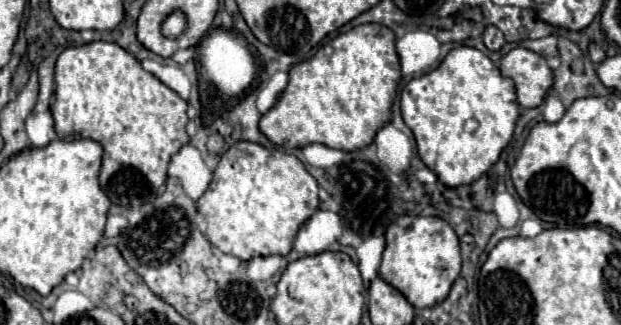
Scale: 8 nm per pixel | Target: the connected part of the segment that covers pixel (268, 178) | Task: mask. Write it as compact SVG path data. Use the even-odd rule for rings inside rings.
M237 142L221 156L207 192L197 200L197 210L207 220L205 236L221 252L237 256L241 260L269 254L285 256L293 248L293 238L299 226L309 220L319 208L317 192L317 180L307 172L297 156L281 150L271 150L255 142Z

